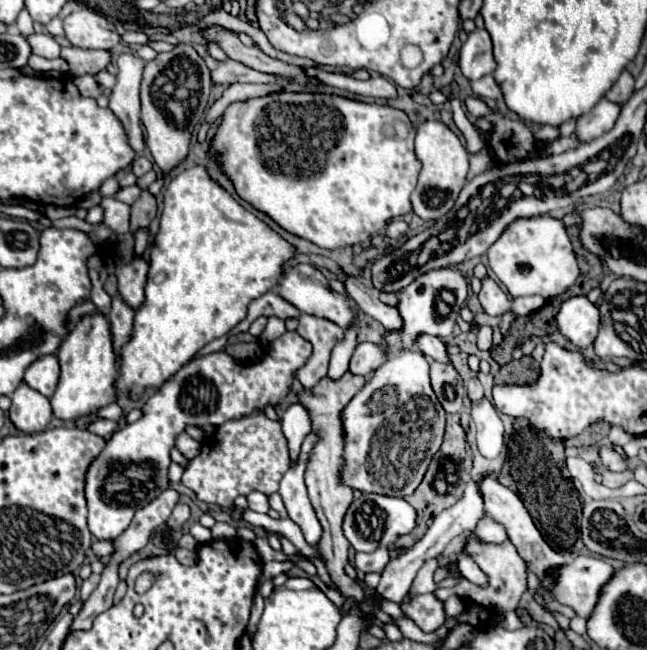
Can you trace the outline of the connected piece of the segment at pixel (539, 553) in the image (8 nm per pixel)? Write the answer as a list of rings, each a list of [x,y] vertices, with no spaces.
[[[485,477],[485,481],[481,481],[481,493],[485,493],[485,509],[487,513],[501,523],[507,529],[507,535],[511,537],[511,541],[517,545],[517,551],[521,553],[521,557],[525,559],[527,567],[541,579],[541,573],[545,573],[545,569],[549,569],[549,565],[563,565],[567,561],[567,555],[557,553],[555,549],[551,549],[545,539],[541,537],[541,533],[537,531],[531,515],[527,513],[523,501],[505,485],[499,485],[497,481]]]

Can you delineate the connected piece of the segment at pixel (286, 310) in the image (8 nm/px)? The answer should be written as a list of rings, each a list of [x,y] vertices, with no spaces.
[[[265,293],[261,295],[259,299],[255,299],[251,305],[249,305],[249,313],[247,317],[229,333],[229,335],[237,335],[237,333],[243,333],[249,329],[249,325],[257,319],[257,317],[279,317],[279,319],[297,319],[301,315],[301,311],[293,305],[289,305],[283,297],[279,297],[277,293]]]

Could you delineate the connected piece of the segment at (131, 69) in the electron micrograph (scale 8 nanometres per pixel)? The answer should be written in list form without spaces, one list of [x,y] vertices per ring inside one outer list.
[[[121,53],[117,57],[117,83],[109,97],[109,109],[117,115],[123,123],[129,145],[135,153],[143,149],[143,133],[141,133],[141,119],[139,119],[139,85],[143,75],[145,61],[133,53]]]

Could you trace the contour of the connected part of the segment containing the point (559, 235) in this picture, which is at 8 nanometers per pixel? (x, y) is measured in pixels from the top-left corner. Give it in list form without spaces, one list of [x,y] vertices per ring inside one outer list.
[[[533,217],[529,221],[515,221],[489,247],[487,257],[491,271],[507,287],[511,297],[541,295],[543,299],[553,299],[565,293],[579,277],[577,259],[563,221],[553,217]]]

